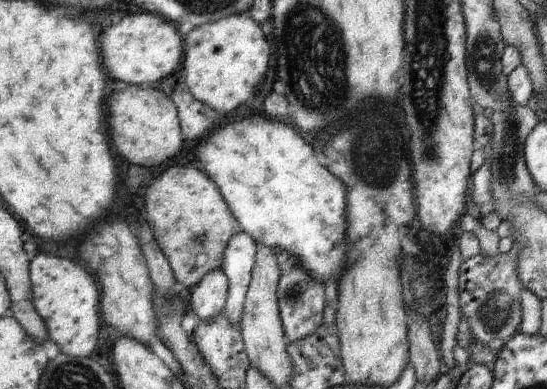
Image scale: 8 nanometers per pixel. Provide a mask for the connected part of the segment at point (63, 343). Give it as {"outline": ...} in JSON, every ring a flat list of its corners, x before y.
{"outline":[[39,254,32,260,32,282,39,313,47,322,54,349,89,357,101,339,101,289,97,279,73,259]]}

